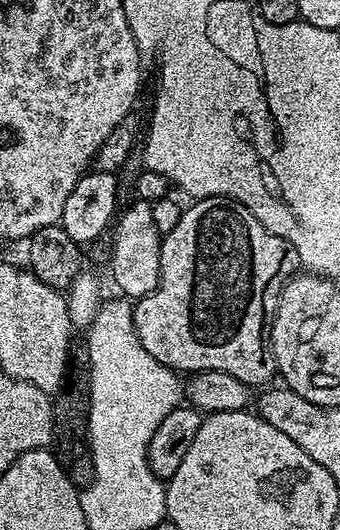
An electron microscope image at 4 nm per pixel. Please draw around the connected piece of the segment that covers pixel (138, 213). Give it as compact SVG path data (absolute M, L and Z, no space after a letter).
M138 198L132 201L127 209L124 207L118 213L113 224L115 241L111 244L111 276L124 297L138 298L148 296L159 285L163 241L153 222L152 201Z

